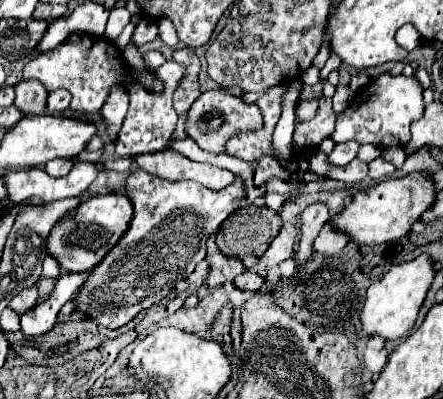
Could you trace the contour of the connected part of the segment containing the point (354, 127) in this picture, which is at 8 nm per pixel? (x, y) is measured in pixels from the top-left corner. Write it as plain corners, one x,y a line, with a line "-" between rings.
390,73
378,75
364,91
360,91
350,109
342,111
332,135
334,143
356,139
360,143
372,143
376,147
404,147
410,141
410,125
424,115
424,87
416,77
392,77

